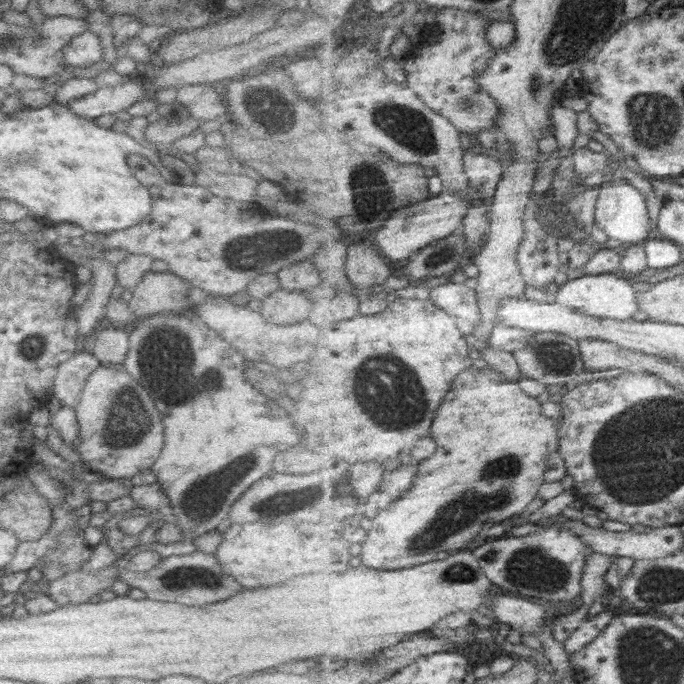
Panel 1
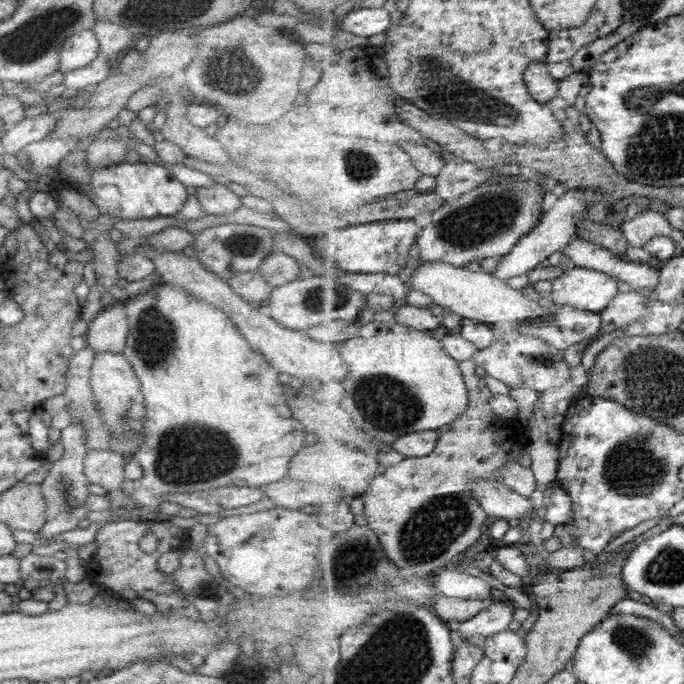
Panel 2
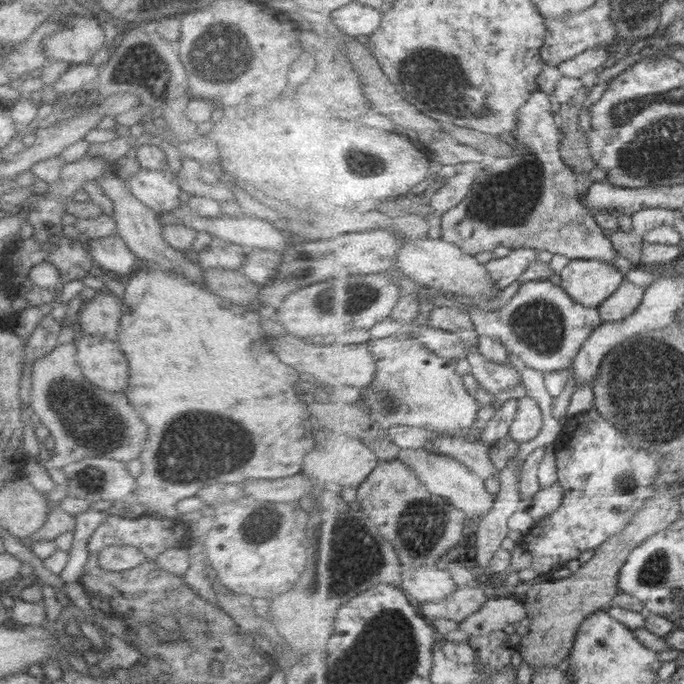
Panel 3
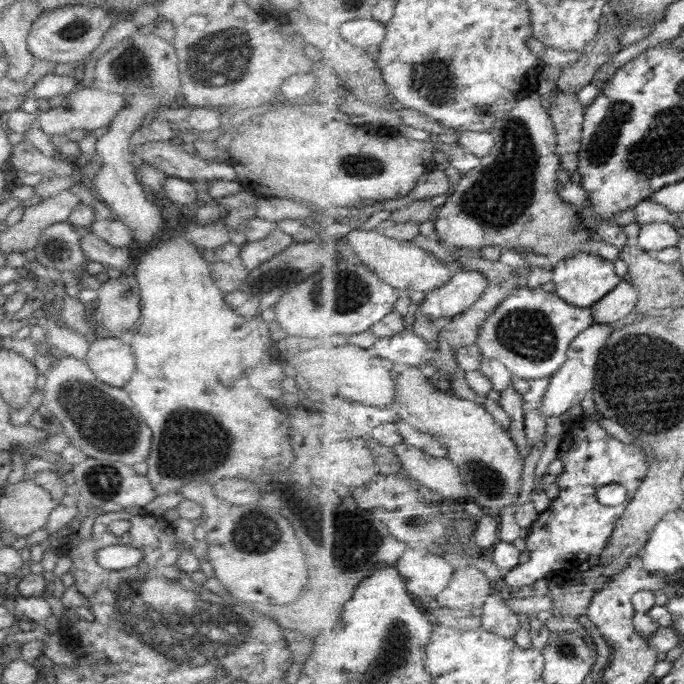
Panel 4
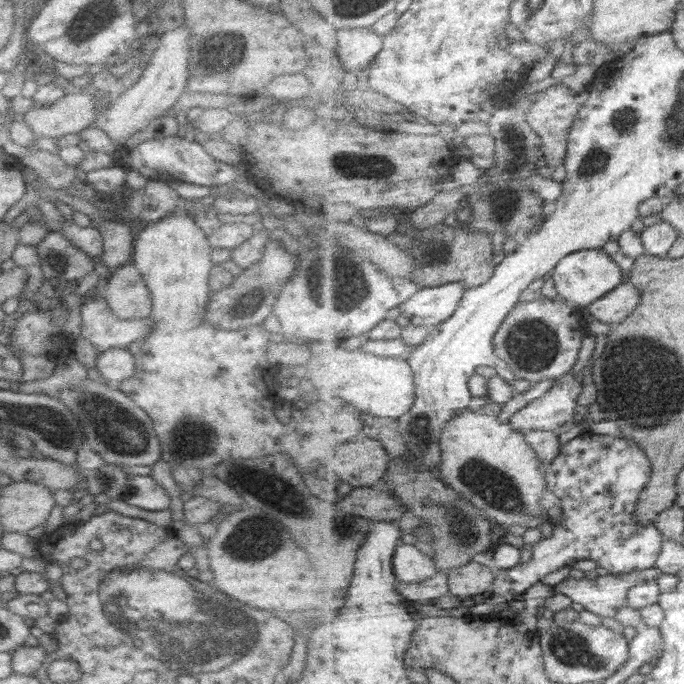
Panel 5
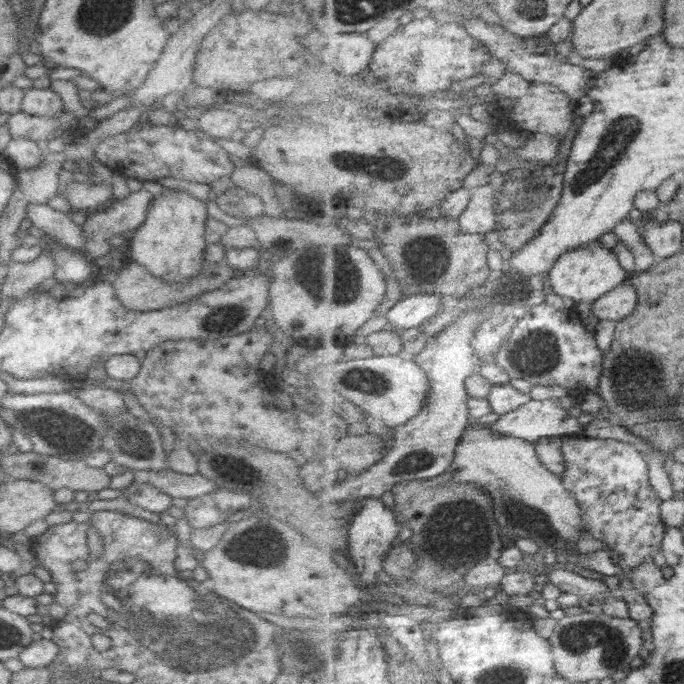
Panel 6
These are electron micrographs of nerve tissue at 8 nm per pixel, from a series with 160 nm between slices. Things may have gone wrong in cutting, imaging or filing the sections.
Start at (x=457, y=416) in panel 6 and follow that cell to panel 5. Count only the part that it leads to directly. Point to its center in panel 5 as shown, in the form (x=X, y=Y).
(x=655, y=117)

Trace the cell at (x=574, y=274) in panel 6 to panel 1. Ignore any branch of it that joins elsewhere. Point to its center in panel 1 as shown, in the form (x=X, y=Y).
(x=612, y=297)

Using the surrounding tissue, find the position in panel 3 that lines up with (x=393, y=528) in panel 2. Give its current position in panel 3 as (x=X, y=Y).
(x=387, y=527)

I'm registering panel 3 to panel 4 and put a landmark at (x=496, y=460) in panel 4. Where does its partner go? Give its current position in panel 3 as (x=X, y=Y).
(x=488, y=463)

